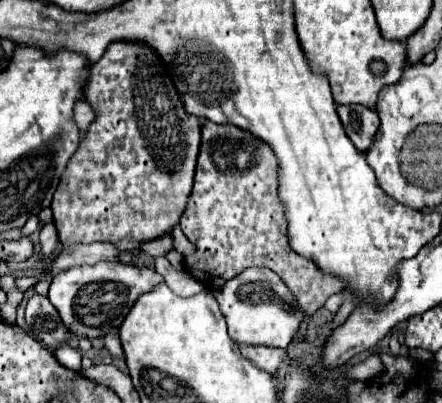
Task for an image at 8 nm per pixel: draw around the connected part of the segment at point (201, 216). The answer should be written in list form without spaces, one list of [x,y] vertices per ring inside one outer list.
[[[205,121],[201,133],[203,133],[203,141],[201,141],[201,151],[197,159],[195,185],[193,185],[185,215],[181,217],[181,229],[185,237],[197,247],[197,251],[191,257],[185,257],[185,269],[209,291],[217,291],[225,285],[225,281],[233,279],[235,275],[239,275],[241,271],[249,267],[269,267],[273,273],[281,277],[281,281],[289,287],[289,291],[293,291],[293,297],[297,299],[297,305],[301,307],[301,311],[305,315],[315,313],[319,307],[323,307],[329,295],[341,291],[343,283],[333,275],[325,275],[323,271],[315,267],[313,261],[297,255],[289,247],[287,221],[283,213],[285,209],[277,199],[277,159],[273,151],[269,151],[269,145],[263,143],[261,139],[229,123],[217,125],[217,123]]]

